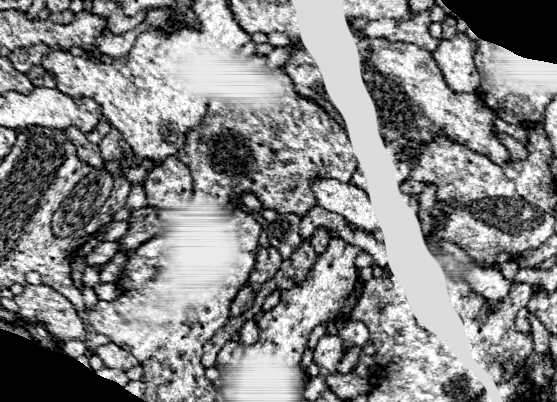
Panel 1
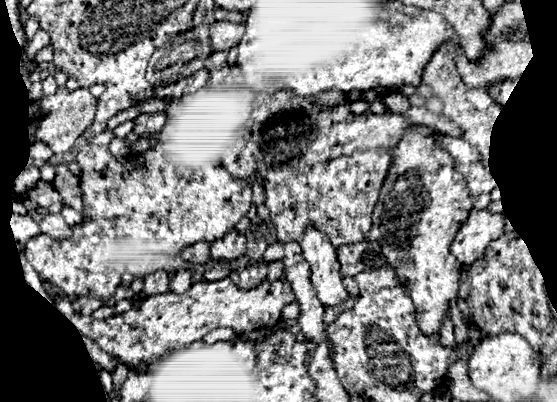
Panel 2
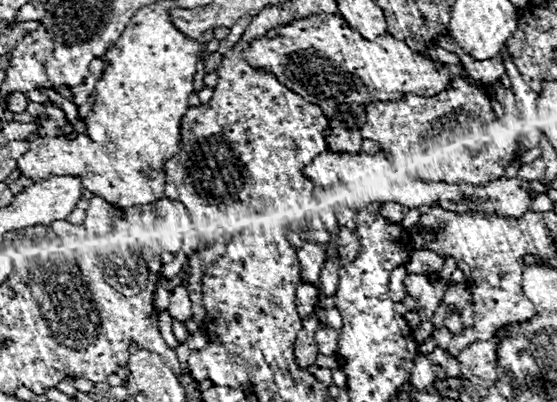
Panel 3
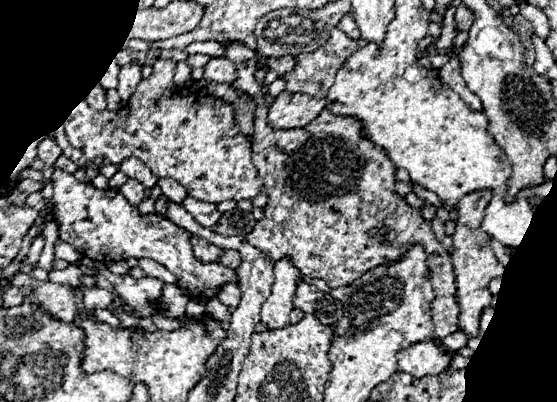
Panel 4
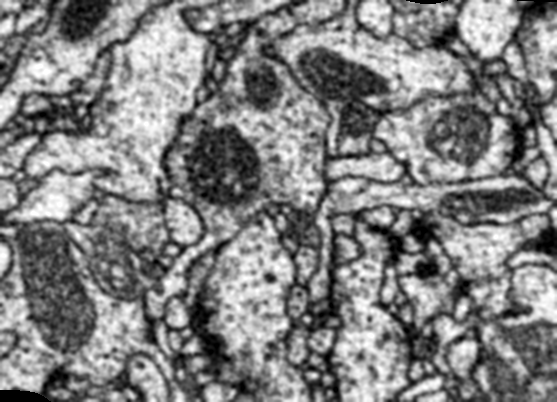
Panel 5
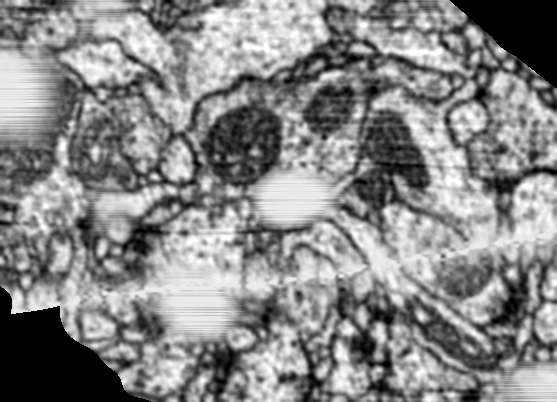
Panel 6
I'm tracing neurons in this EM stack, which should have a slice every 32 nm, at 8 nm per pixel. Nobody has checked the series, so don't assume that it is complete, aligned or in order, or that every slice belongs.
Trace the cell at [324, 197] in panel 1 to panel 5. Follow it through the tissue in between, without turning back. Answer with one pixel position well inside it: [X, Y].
[380, 167]

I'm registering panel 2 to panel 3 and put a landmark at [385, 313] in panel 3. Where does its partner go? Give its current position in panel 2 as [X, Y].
[189, 333]

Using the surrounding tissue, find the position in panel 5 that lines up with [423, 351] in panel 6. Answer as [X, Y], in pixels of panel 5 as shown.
[478, 229]

